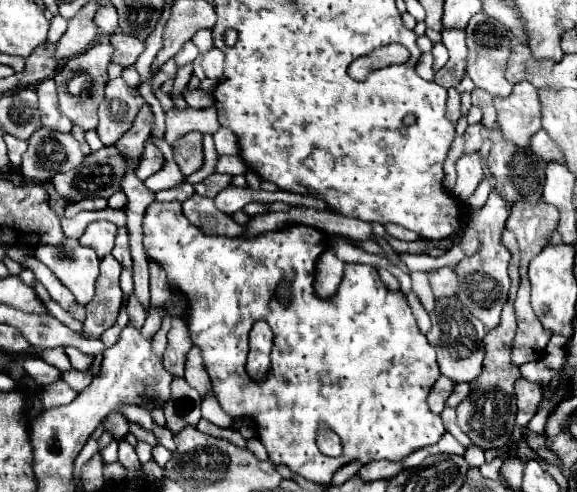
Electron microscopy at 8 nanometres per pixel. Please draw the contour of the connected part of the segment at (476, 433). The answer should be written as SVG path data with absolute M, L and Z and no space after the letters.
M505 228L503 236L501 236L505 248L511 252L511 262L509 262L509 276L511 276L511 290L509 290L509 298L505 302L501 312L499 326L489 330L487 336L483 338L483 348L485 348L485 360L483 360L483 372L477 380L471 382L471 394L457 406L457 424L461 426L461 430L471 438L471 442L483 450L491 450L491 448L503 448L513 434L515 428L515 394L513 394L513 384L517 378L521 378L521 372L515 364L511 364L509 352L511 352L511 344L515 338L517 330L517 321L515 312L513 312L513 300L519 288L519 246L515 240L515 234Z

